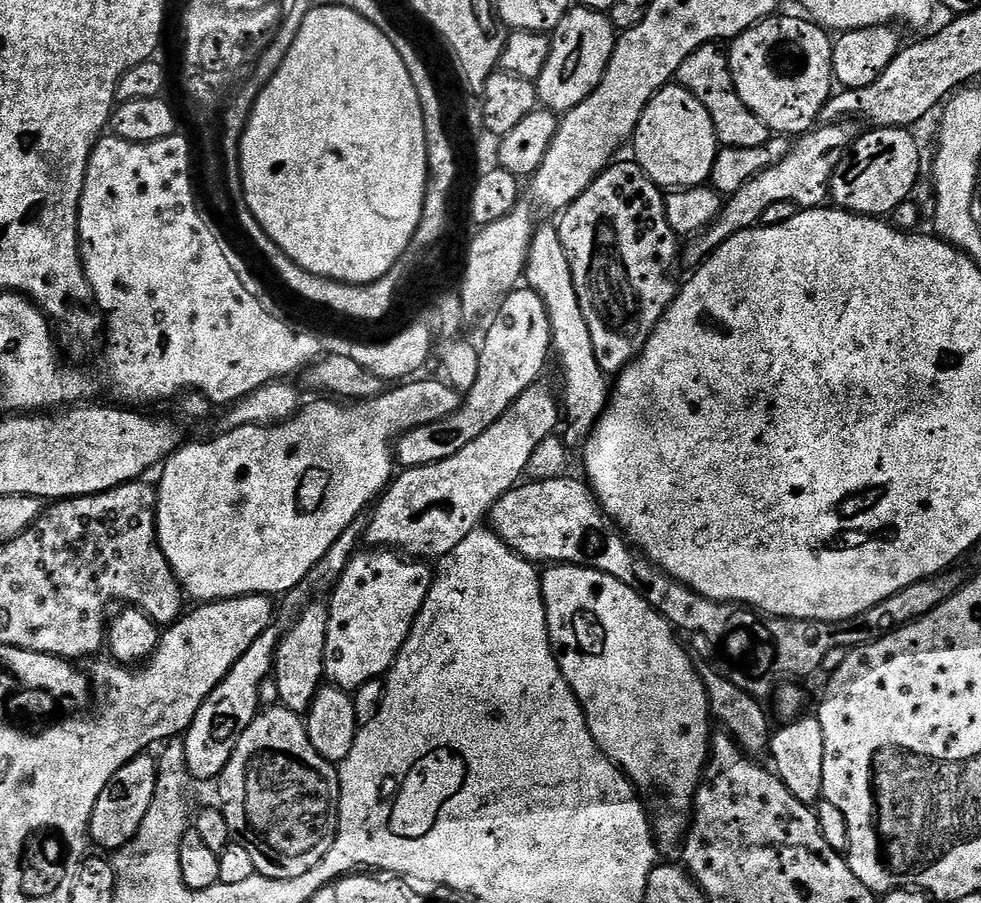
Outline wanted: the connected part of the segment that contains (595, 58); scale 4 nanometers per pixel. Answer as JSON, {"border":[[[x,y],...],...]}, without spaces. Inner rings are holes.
{"border":[[[573,6],[551,33],[552,49],[542,74],[534,81],[537,101],[547,111],[563,114],[577,108],[602,82],[612,57],[617,33],[611,19],[595,8]]]}

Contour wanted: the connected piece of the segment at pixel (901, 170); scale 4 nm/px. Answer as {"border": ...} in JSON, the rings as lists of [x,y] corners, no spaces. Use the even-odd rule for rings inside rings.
{"border":[[[873,127],[870,132],[857,135],[844,157],[836,164],[834,174],[828,183],[828,196],[835,207],[846,212],[857,212],[860,216],[887,217],[897,206],[905,203],[916,188],[920,176],[920,144],[911,136],[907,127]]]}

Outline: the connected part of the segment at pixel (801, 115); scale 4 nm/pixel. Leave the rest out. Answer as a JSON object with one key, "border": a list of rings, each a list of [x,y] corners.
{"border":[[[773,14],[760,21],[750,30],[731,41],[728,52],[728,67],[732,70],[732,81],[736,92],[746,106],[773,133],[796,138],[809,131],[820,120],[820,112],[834,92],[832,75],[832,45],[829,33],[811,19],[799,20],[796,16]]]}

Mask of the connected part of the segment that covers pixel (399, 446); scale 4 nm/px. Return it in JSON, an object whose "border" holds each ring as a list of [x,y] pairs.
{"border":[[[520,286],[500,301],[495,312],[496,317],[484,336],[484,344],[479,345],[478,376],[460,407],[438,422],[412,428],[395,441],[394,456],[399,463],[401,460],[404,468],[442,462],[462,450],[462,446],[470,446],[478,434],[485,432],[531,384],[543,377],[540,375],[550,357],[552,331],[542,298],[538,298],[533,288]]]}

